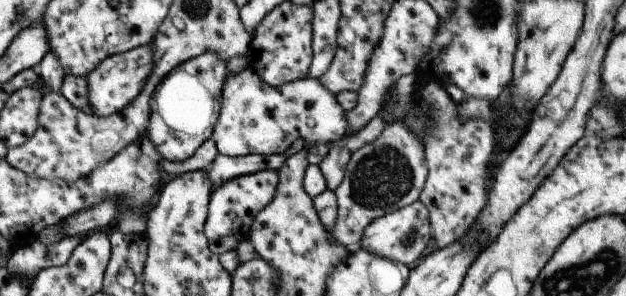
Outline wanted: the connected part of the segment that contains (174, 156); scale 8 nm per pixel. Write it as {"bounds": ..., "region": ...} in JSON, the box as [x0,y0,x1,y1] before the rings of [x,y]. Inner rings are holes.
{"bounds":[146,92,213,162],"region":[[[152,92],[152,98],[150,100],[150,116],[148,118],[148,124],[146,128],[146,136],[148,140],[156,146],[158,154],[163,159],[169,162],[182,162],[189,158],[204,140],[210,139],[210,134],[213,132],[212,126],[206,126],[200,134],[184,134],[184,132],[176,132],[176,130],[170,130],[160,114],[158,114],[158,106],[154,102],[154,92]]]}

